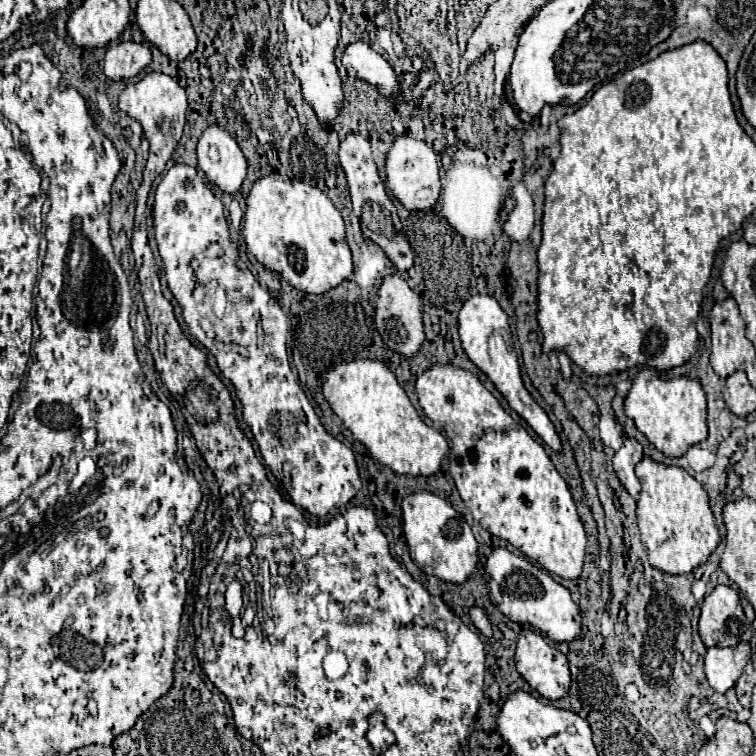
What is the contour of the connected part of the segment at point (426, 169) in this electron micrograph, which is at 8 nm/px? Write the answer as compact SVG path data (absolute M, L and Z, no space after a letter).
M402 135L394 141L392 149L386 157L386 185L392 195L404 205L408 211L422 211L436 203L440 195L440 175L438 175L438 155L424 141L414 139L410 135Z

